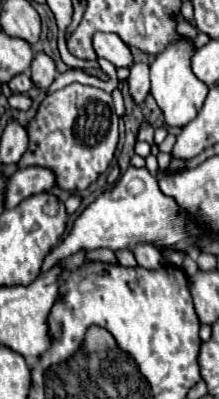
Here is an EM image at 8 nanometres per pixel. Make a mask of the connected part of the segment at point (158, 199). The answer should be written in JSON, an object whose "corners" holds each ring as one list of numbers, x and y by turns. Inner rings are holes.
{"corners":[[129,166,125,174,117,180,115,188,105,190,91,202,73,222,71,232,55,246,49,250,41,266,41,272,47,272,53,268,59,260,65,260,79,250,97,250,97,248,109,248,109,250,123,250,123,248,133,248,139,242,147,242,155,246,169,246,169,248,179,248,185,254,191,250,199,248,197,242,203,234,203,228,189,220,183,212,179,212,179,206,173,198,167,198,159,186,157,178,153,178,147,168,135,168]]}

